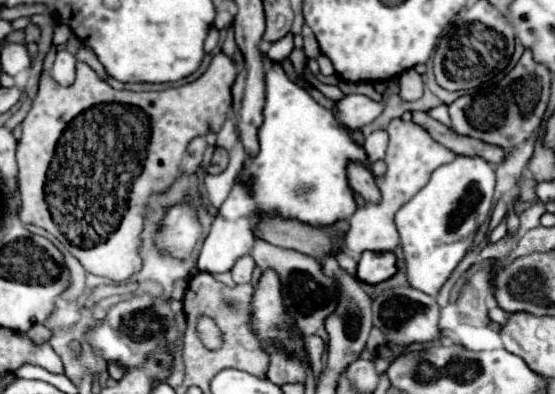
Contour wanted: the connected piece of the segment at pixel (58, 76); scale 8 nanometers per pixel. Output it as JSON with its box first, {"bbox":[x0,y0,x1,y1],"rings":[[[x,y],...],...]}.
{"bbox":[50,49,76,87],"rings":[[[60,49],[58,55],[56,55],[56,61],[50,69],[50,75],[62,87],[70,87],[76,79],[76,57],[72,53]]]}

